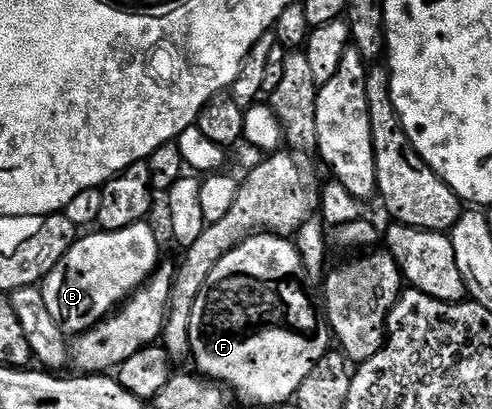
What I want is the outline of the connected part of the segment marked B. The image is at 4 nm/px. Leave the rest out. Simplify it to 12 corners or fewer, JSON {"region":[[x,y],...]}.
{"region":[[151,223],[81,235],[42,281],[65,333],[111,316],[161,263]]}

